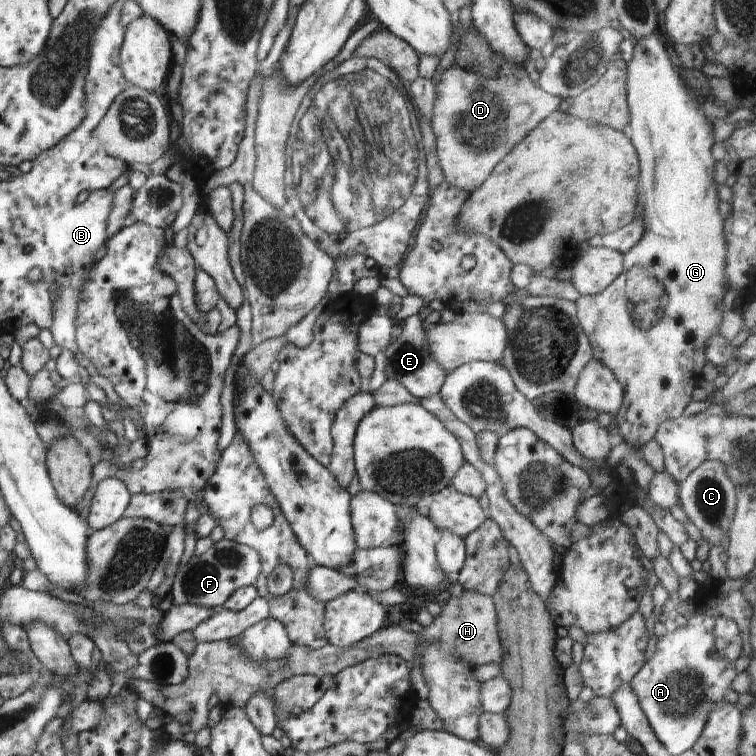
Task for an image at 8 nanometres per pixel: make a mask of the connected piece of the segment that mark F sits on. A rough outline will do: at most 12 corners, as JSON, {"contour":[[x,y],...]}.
{"contour":[[223,538],[178,568],[174,606],[213,609],[261,571],[258,552]]}

